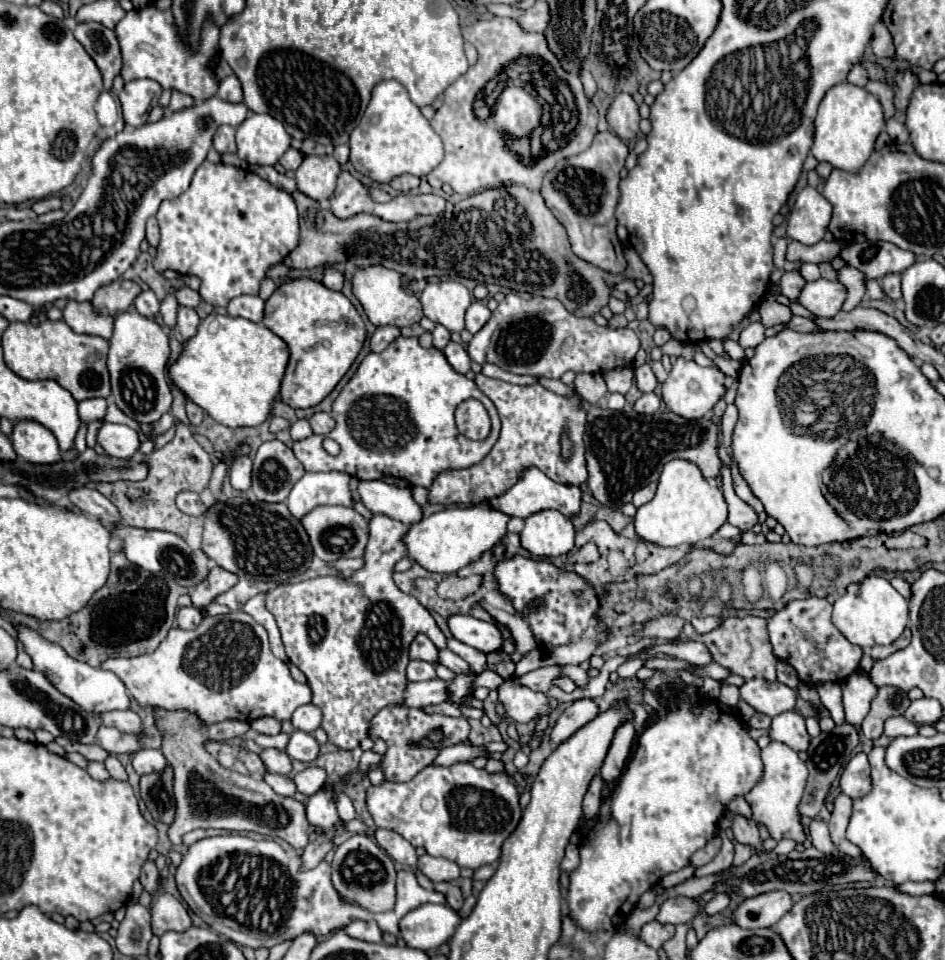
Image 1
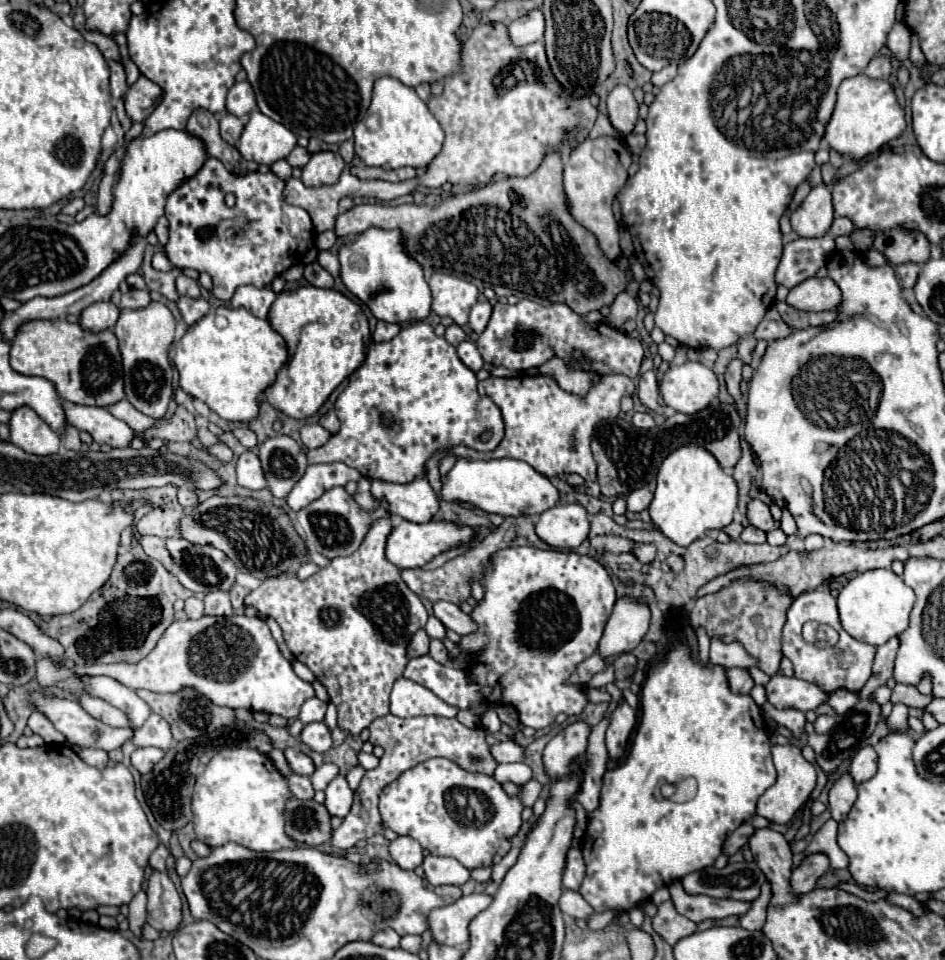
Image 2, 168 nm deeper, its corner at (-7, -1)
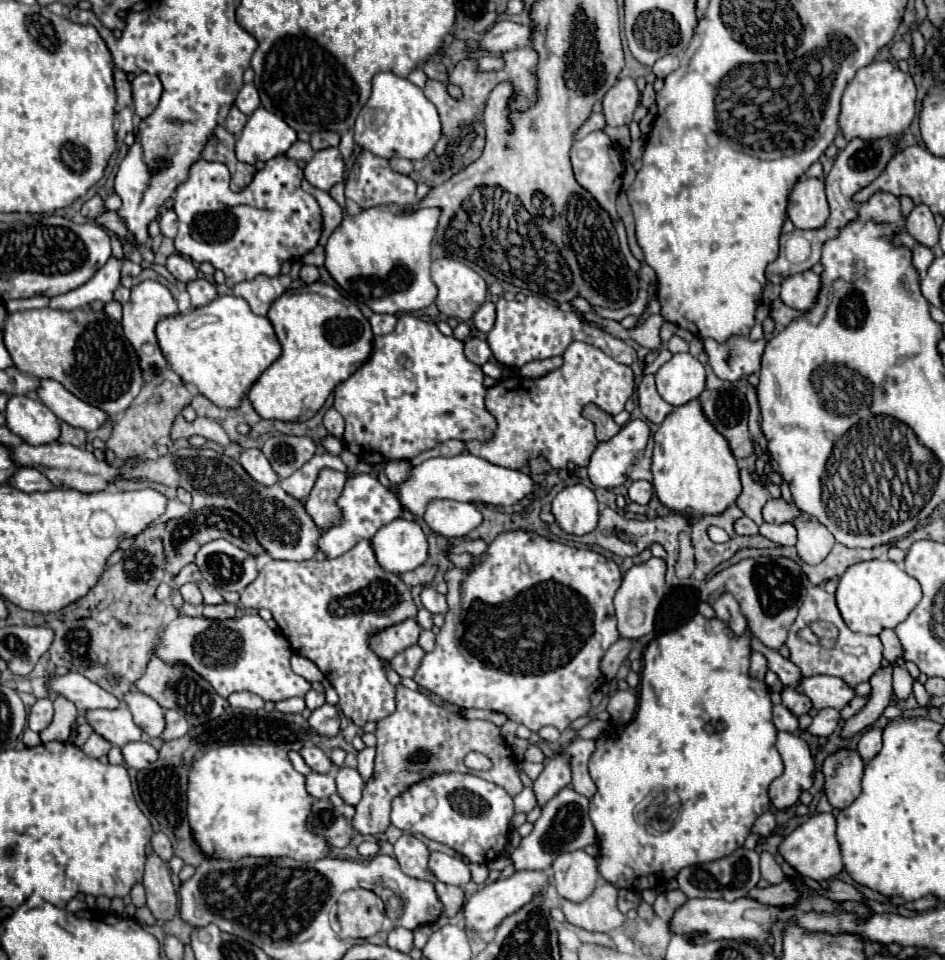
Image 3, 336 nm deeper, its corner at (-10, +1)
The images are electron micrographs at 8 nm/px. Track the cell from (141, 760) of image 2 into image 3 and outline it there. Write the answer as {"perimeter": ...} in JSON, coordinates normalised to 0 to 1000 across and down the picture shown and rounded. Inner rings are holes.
{"perimeter":[[[140,772],[129,778],[129,789],[133,797],[142,801],[154,801],[159,795],[165,793],[165,786],[167,782],[154,772]]]}

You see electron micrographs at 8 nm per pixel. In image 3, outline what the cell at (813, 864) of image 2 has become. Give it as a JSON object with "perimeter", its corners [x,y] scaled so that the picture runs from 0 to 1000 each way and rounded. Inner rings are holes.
{"perimeter":[[[863,847],[849,859],[844,859],[836,870],[828,874],[823,880],[823,889],[832,893],[832,899],[847,901],[847,911],[857,914],[861,918],[872,918],[885,914],[891,907],[891,893],[889,882],[885,876],[885,853],[880,847]]]}

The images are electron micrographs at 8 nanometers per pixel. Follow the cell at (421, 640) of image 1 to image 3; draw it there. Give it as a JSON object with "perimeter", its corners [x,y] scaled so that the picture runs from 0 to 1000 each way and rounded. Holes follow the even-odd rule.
{"perimeter":[[[430,645],[425,649],[419,649],[415,653],[402,655],[396,661],[392,661],[392,676],[402,686],[415,686],[419,678],[428,678],[428,674],[440,672],[440,666],[444,661],[444,651],[440,645]]]}

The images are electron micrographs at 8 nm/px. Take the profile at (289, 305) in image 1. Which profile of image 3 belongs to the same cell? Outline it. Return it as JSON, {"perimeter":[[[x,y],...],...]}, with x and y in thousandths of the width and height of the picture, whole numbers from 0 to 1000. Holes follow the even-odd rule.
{"perimeter":[[[339,293],[320,299],[317,305],[311,305],[311,301],[309,301],[309,303],[303,303],[301,307],[296,307],[288,316],[288,320],[284,324],[284,332],[292,345],[296,359],[301,357],[298,370],[273,393],[273,397],[269,397],[269,401],[267,401],[267,405],[262,405],[260,414],[265,416],[269,428],[277,436],[326,439],[341,426],[345,414],[353,407],[353,403],[358,399],[362,399],[364,395],[368,395],[394,368],[396,349],[394,349],[392,336],[372,314],[362,309],[353,299],[343,297]]]}

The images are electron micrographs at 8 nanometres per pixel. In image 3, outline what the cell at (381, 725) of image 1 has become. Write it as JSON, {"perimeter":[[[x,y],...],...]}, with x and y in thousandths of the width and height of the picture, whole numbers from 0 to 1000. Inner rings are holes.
{"perimeter":[[[419,714],[419,741],[398,751],[398,797],[394,809],[387,814],[383,834],[377,839],[372,859],[383,870],[406,868],[413,859],[415,834],[432,824],[436,818],[468,805],[504,805],[506,809],[529,818],[540,830],[552,824],[546,789],[540,776],[529,766],[529,759],[519,751],[499,751],[489,745],[480,745],[470,736],[459,734],[451,724],[434,720],[428,714]],[[497,782],[506,782],[521,793],[519,803],[499,803],[491,797],[491,789]]]}

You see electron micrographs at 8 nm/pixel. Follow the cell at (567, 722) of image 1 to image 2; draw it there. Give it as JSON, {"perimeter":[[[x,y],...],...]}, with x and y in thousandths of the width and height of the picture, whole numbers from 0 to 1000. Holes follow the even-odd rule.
{"perimeter":[[[608,751],[589,764],[575,782],[577,803],[583,811],[598,809],[604,801],[604,793],[621,780],[625,755],[619,751]]]}

